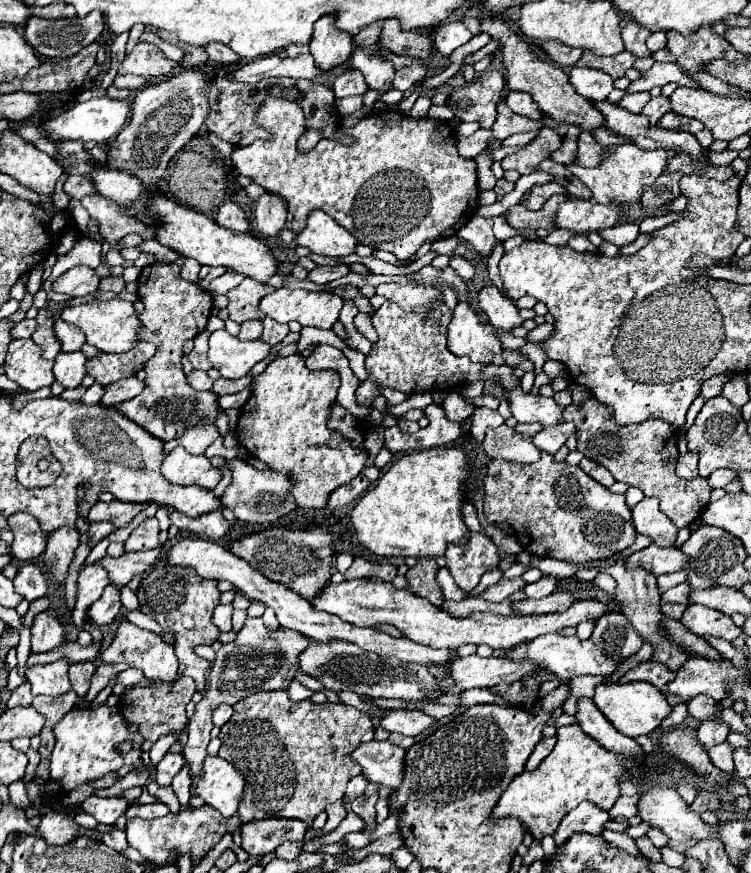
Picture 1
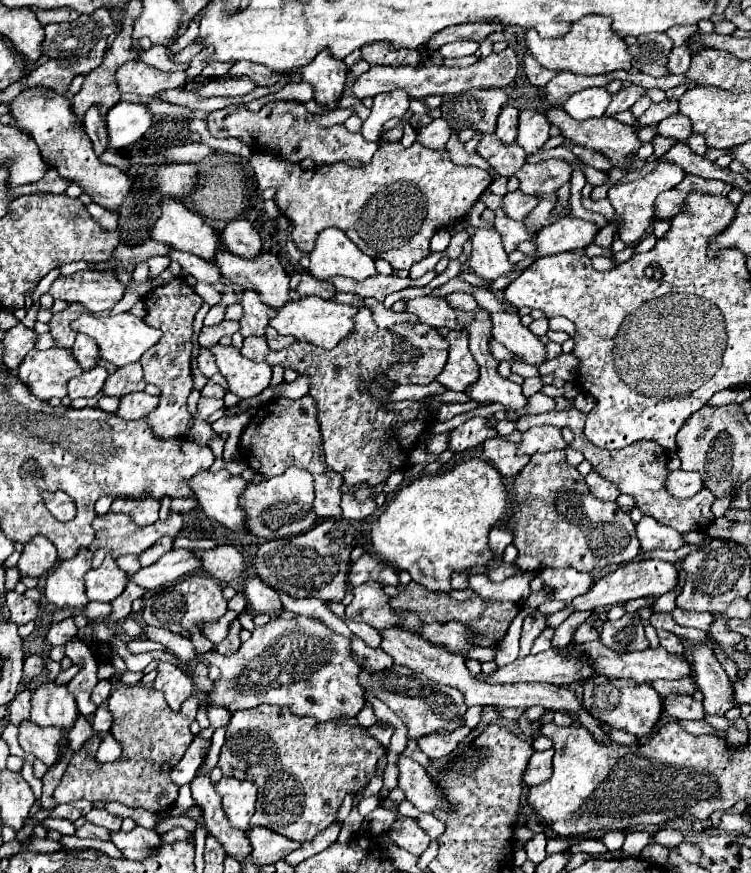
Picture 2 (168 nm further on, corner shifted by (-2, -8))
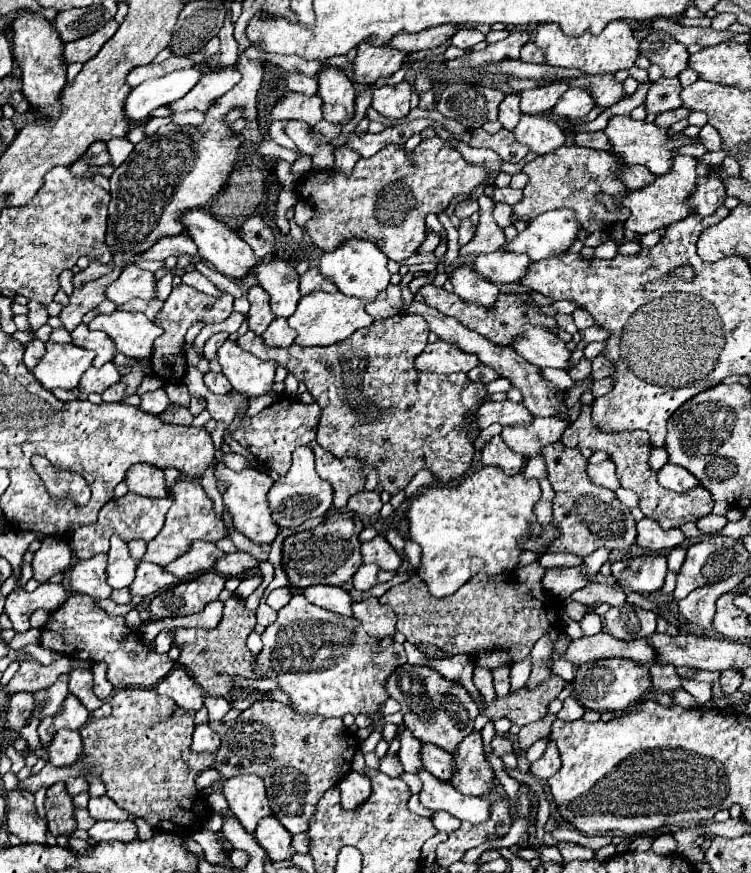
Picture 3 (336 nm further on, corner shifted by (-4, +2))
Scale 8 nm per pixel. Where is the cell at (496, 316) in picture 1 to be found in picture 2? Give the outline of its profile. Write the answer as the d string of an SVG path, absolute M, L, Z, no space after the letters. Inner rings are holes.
M503 312L491 316L493 316L493 338L499 344L503 344L515 356L523 358L527 364L539 366L547 360L545 344L521 324L519 314Z

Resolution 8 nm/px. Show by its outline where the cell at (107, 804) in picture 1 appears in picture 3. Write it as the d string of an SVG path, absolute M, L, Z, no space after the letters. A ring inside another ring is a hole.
M101 796L101 798L89 798L89 814L95 820L115 820L115 822L123 822L127 820L127 812L119 806L115 806L115 802L111 802L109 796Z

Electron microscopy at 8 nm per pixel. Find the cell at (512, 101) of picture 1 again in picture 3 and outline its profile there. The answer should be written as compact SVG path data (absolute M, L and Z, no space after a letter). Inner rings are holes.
M523 114L513 134L517 142L527 144L537 154L549 154L565 142L565 134L551 118L551 114Z

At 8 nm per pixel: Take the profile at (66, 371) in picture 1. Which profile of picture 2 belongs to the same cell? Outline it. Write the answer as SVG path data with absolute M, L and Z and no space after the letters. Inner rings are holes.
M103 366L93 368L83 372L79 378L73 378L67 388L69 388L69 398L93 398L97 392L101 392L105 380L107 380L107 370Z

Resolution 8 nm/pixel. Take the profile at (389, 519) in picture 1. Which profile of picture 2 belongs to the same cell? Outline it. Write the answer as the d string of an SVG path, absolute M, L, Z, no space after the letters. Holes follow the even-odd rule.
M465 460L453 466L453 470L433 476L423 476L403 486L397 496L385 506L381 516L373 522L371 544L375 554L395 566L397 570L407 570L413 580L425 586L431 592L451 592L451 574L463 572L475 566L487 568L489 560L495 552L489 546L489 532L513 512L511 498L507 494L505 484L501 482L501 474L489 466L485 460Z

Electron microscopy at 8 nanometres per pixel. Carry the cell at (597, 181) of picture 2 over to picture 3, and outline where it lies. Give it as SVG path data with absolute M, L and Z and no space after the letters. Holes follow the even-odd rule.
M621 166L617 170L617 178L621 182L625 182L625 186L629 190L637 190L637 188L643 188L647 184L651 184L655 180L655 176L643 168L643 166Z

